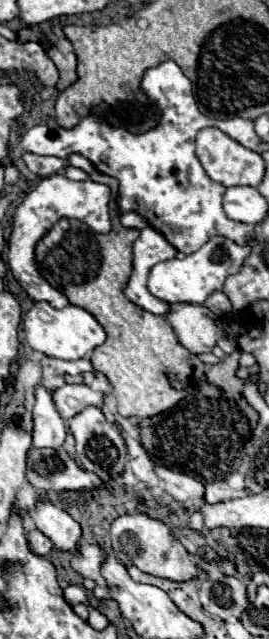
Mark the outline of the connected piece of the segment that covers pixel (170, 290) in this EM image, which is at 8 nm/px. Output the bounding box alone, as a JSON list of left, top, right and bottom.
[147,236,249,306]

